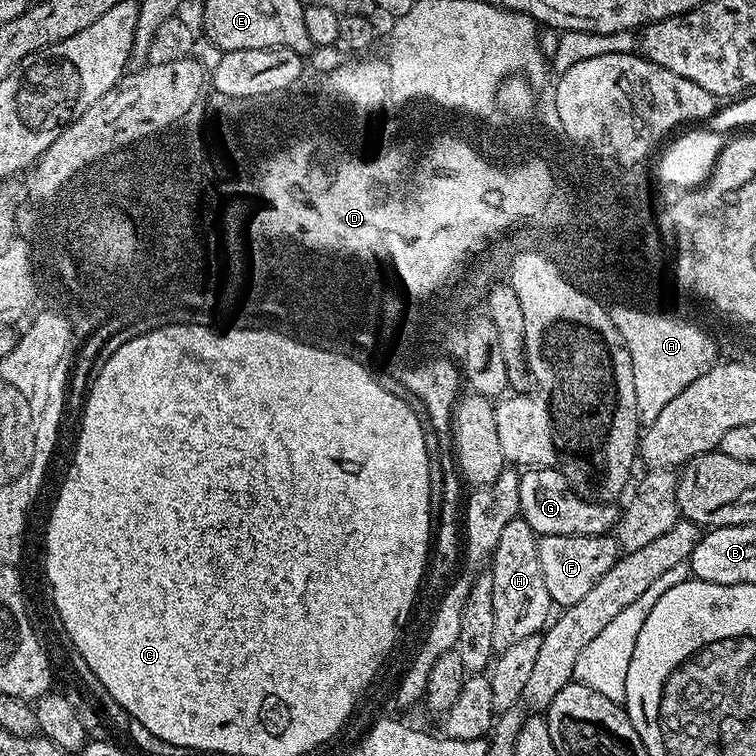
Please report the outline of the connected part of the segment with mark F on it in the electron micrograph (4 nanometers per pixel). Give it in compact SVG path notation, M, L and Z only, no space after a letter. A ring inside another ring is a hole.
M615 535L603 536L541 536L538 539L538 562L542 566L542 579L546 582L546 590L550 590L553 605L561 609L574 606L574 602L582 602L582 598L610 566L620 559L622 551Z

